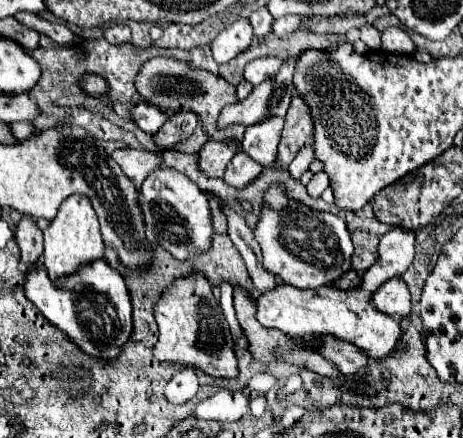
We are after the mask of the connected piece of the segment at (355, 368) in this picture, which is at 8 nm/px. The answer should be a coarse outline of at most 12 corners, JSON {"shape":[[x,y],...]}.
{"shape":[[324,339],[320,355],[342,375],[354,375],[368,363],[352,343]]}

